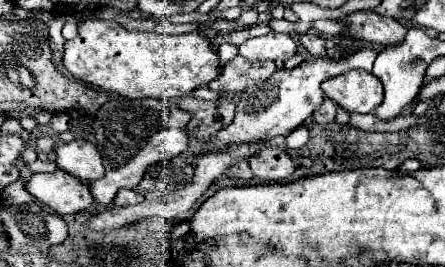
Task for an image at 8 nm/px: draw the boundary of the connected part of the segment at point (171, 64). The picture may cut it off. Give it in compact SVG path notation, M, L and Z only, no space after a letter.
M83 20L79 34L65 42L63 64L73 78L123 98L179 98L219 76L219 58L199 32L127 32L113 20Z

